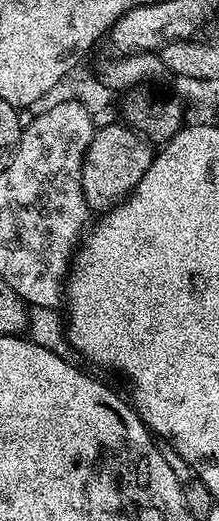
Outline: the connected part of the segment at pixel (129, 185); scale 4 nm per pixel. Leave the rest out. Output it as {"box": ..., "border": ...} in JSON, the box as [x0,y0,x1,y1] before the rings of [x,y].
{"box":[82,121,156,213],"border":[[[115,121],[108,126],[97,128],[92,135],[87,153],[83,159],[82,179],[83,197],[91,212],[105,213],[119,204],[142,179],[142,175],[156,159],[147,136],[127,124]]]}

